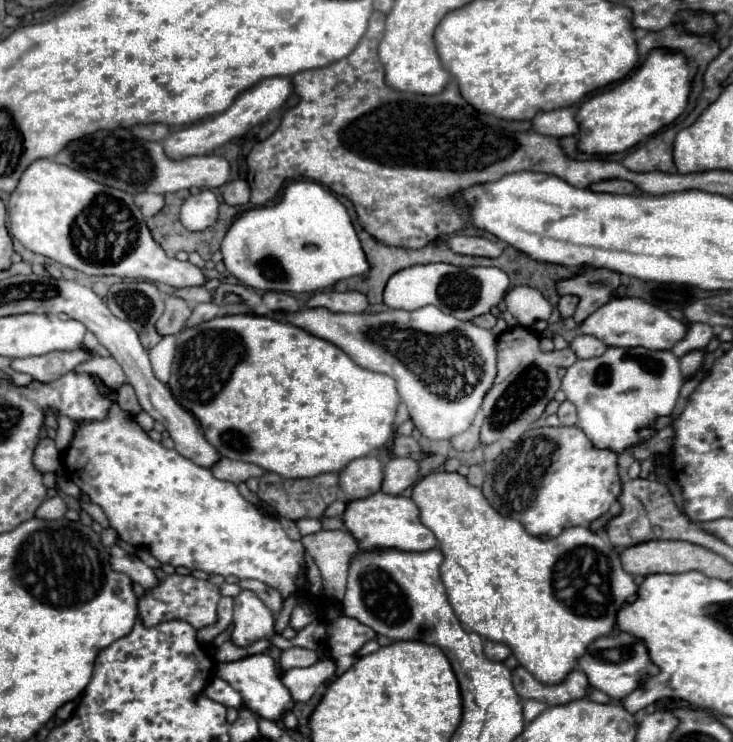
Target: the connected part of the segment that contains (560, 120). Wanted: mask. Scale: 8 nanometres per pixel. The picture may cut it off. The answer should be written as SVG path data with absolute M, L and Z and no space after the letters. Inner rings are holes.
M558 108L552 112L540 112L532 118L532 130L544 136L572 136L578 130L578 122L572 108Z

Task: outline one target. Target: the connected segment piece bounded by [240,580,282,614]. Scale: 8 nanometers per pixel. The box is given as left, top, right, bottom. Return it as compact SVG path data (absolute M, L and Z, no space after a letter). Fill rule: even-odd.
M240 580L240 588L242 590L252 590L272 610L272 614L278 614L282 610L282 598L280 598L278 590L266 586L264 582L258 582L258 580Z

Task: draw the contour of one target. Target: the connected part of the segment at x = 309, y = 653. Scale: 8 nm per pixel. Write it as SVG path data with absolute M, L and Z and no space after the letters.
M288 648L280 656L280 668L282 672L292 668L308 668L320 660L320 654L306 648Z

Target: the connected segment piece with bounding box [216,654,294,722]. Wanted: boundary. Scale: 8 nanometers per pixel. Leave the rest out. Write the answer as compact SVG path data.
M256 654L256 656L248 656L244 660L236 660L236 662L218 662L216 664L216 676L226 680L234 690L238 690L244 698L244 704L260 714L266 720L282 720L286 712L290 712L294 708L294 700L290 696L290 690L280 682L274 660L268 654Z

